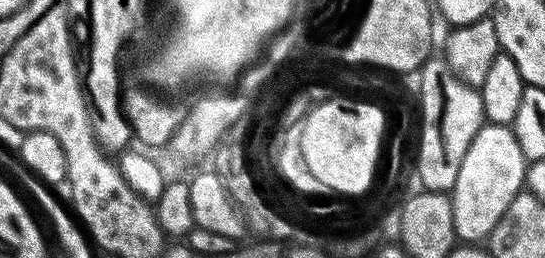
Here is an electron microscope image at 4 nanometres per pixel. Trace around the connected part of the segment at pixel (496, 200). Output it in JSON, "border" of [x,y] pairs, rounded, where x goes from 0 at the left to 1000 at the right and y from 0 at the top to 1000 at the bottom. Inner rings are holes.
{"border":[[[894,473],[873,516],[851,624],[844,636],[844,686],[829,744],[826,791],[833,829],[833,907],[848,934],[890,930],[899,891],[925,841],[932,795],[960,736],[969,620],[934,488]]]}

